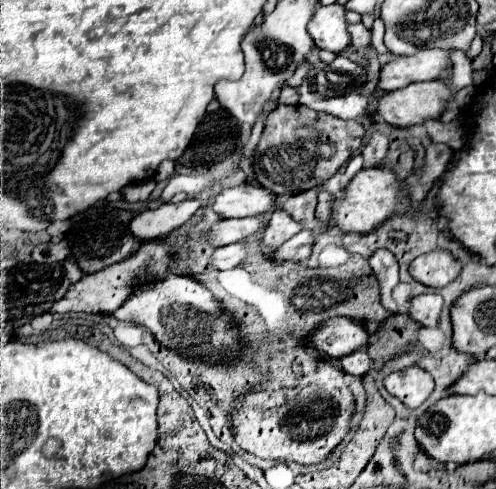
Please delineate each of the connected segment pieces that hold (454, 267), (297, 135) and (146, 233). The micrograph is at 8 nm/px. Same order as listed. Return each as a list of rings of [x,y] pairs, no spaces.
[[[436,249],[416,257],[410,263],[408,273],[414,281],[426,287],[444,287],[452,283],[452,279],[456,279],[456,275],[460,273],[460,263],[452,259],[452,255],[448,255],[446,251]]]
[[[278,105],[268,117],[254,153],[254,173],[262,187],[276,195],[308,191],[330,179],[350,153],[362,147],[366,129],[360,121],[344,121],[334,115],[312,111],[304,105]]]
[[[186,199],[180,203],[164,203],[158,209],[146,209],[130,221],[130,233],[140,241],[152,241],[168,235],[176,227],[184,225],[196,211],[200,201]]]

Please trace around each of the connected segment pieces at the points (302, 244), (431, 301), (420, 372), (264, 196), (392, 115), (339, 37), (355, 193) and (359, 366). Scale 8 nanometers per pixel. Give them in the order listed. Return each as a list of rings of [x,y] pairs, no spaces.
[[[300,231],[292,239],[288,239],[284,245],[280,245],[268,259],[272,263],[286,263],[286,261],[302,261],[310,255],[312,251],[312,233],[310,231]]]
[[[416,295],[410,299],[408,315],[412,321],[416,321],[422,327],[436,327],[438,315],[442,311],[442,299],[440,295]]]
[[[418,365],[394,371],[384,377],[384,387],[390,395],[398,397],[406,407],[422,405],[434,389],[434,379]]]
[[[246,183],[232,189],[222,189],[214,197],[212,209],[222,219],[242,219],[242,217],[272,213],[278,209],[278,203],[274,193]]]
[[[422,81],[422,83],[410,83],[408,87],[402,87],[398,91],[392,93],[384,93],[378,95],[378,115],[382,115],[382,119],[394,127],[412,127],[412,125],[422,125],[426,119],[438,119],[440,113],[444,111],[444,107],[448,105],[450,99],[454,99],[460,107],[468,105],[472,101],[474,95],[474,87],[464,87],[462,91],[458,91],[456,95],[450,93],[450,87],[444,85],[442,81]]]
[[[334,3],[328,7],[318,7],[308,23],[308,33],[314,45],[332,53],[340,53],[350,45],[350,35],[346,31],[344,7]]]
[[[374,167],[374,169],[362,169],[360,173],[356,173],[350,179],[348,187],[342,191],[340,199],[336,201],[328,191],[320,191],[318,205],[316,205],[316,219],[320,223],[338,227],[342,233],[368,233],[380,223],[384,223],[384,219],[388,219],[392,211],[404,211],[408,207],[410,207],[410,201],[404,193],[402,181],[398,181],[392,171]]]
[[[356,349],[356,351],[352,351],[350,355],[340,357],[338,363],[340,363],[340,367],[344,369],[344,373],[356,375],[356,377],[368,373],[370,367],[372,367],[372,361],[370,361],[370,357],[366,355],[366,349]]]

